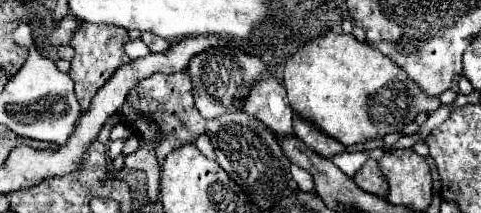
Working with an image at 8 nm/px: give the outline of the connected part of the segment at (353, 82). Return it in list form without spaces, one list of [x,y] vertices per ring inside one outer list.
[[[338,32],[324,34],[324,38],[312,38],[312,42],[300,46],[298,52],[286,60],[284,88],[294,116],[308,120],[320,132],[336,138],[344,146],[384,138],[390,132],[402,132],[406,124],[414,122],[418,112],[432,112],[440,106],[439,98],[428,98],[412,80],[408,80],[404,70],[382,56],[380,50],[368,46],[366,42],[358,42],[352,34]]]

